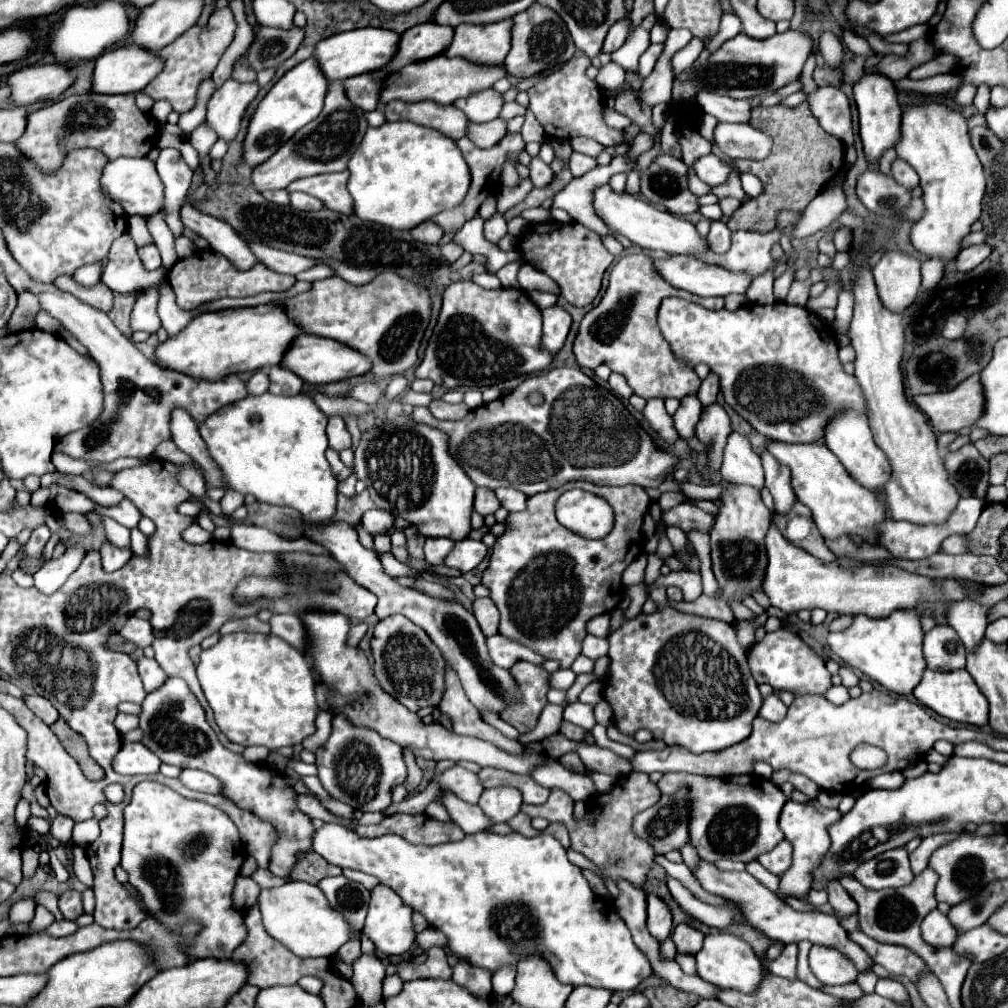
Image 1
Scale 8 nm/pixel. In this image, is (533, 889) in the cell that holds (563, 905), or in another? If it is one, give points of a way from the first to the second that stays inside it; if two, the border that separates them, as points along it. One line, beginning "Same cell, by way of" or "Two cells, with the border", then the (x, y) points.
Same cell, by way of (560, 899)

